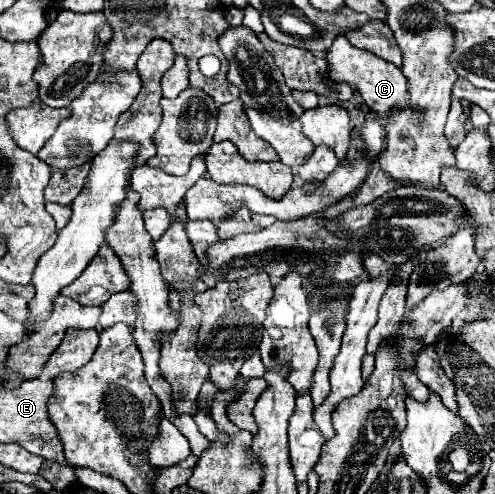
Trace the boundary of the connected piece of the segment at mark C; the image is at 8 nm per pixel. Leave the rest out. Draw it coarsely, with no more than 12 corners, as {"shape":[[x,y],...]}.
{"shape":[[353,48],[327,50],[333,82],[357,86],[379,116],[411,110],[409,82],[395,64]]}

